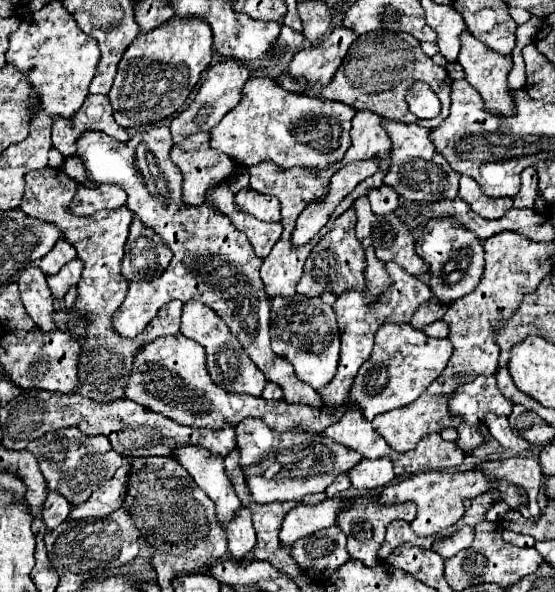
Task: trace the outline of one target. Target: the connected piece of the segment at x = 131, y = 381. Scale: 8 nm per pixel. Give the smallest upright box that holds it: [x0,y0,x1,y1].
[125,334,349,434]

